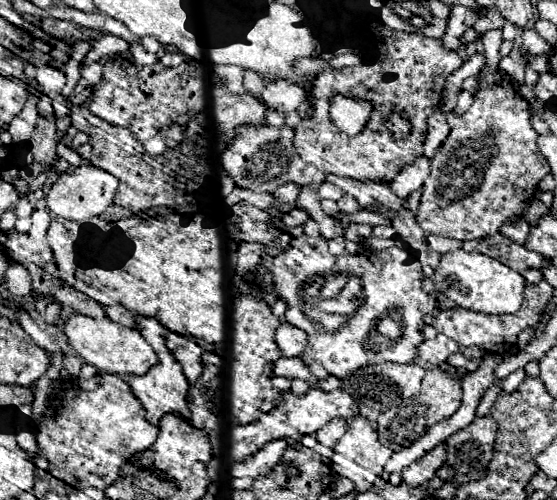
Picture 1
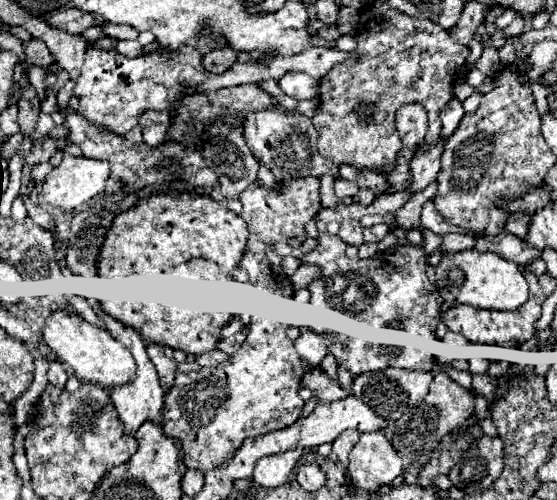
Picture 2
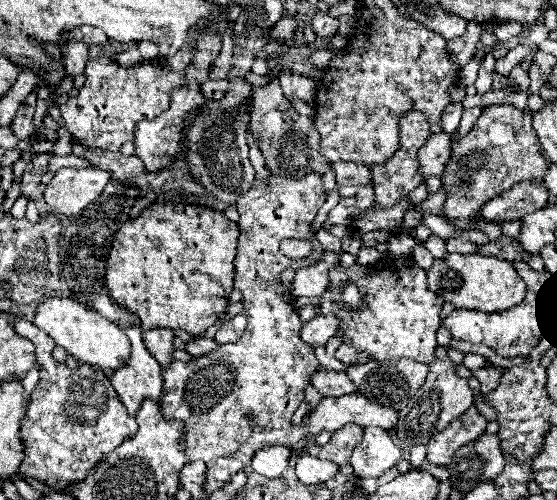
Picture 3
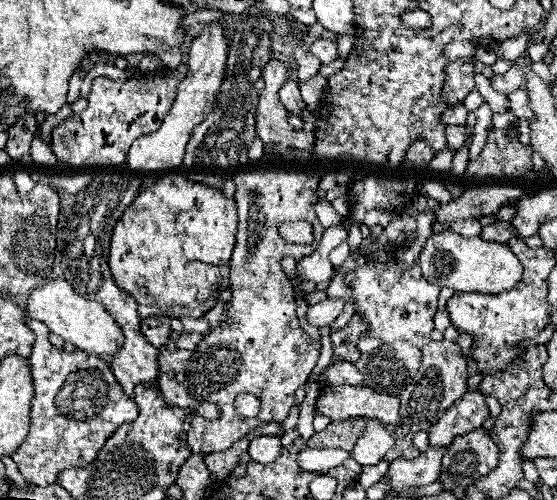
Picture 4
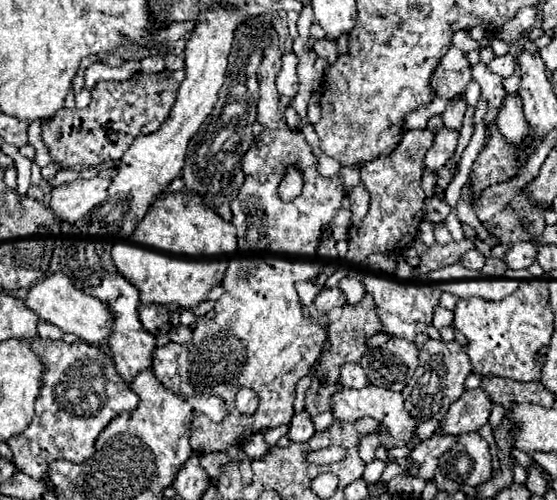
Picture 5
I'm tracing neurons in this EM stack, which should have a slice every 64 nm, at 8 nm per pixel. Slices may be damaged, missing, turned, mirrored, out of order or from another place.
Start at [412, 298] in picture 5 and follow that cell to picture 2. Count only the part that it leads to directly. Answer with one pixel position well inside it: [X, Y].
[403, 295]

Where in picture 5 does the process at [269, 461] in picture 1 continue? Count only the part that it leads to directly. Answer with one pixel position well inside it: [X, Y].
[256, 448]

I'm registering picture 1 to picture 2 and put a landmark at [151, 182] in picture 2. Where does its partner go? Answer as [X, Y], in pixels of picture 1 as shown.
[168, 197]

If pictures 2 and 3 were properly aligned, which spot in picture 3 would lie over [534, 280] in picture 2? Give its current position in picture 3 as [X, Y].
[534, 282]

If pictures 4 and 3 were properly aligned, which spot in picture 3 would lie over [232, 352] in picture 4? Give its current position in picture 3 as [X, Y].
[232, 362]

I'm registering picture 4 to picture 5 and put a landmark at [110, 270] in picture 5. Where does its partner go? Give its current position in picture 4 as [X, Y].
[109, 275]

